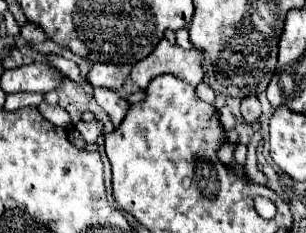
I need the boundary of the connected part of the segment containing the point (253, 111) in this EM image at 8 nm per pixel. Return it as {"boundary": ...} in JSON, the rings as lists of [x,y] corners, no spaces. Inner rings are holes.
{"boundary":[[[246,97],[246,99],[242,99],[242,105],[240,105],[240,109],[242,109],[244,123],[252,125],[252,123],[256,123],[256,121],[260,119],[260,113],[262,113],[262,109],[260,109],[260,101],[258,101],[256,97]]]}

